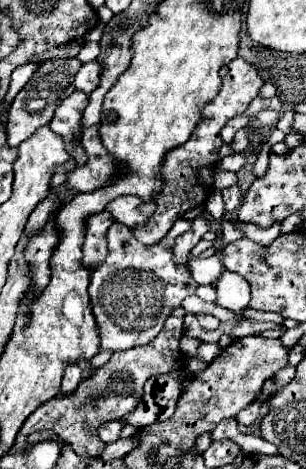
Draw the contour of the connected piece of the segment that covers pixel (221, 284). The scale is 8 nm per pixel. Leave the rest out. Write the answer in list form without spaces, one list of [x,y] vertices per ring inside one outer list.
[[[223,271],[215,289],[217,289],[217,303],[231,311],[241,311],[251,301],[249,283],[245,283],[243,277],[237,273]]]

